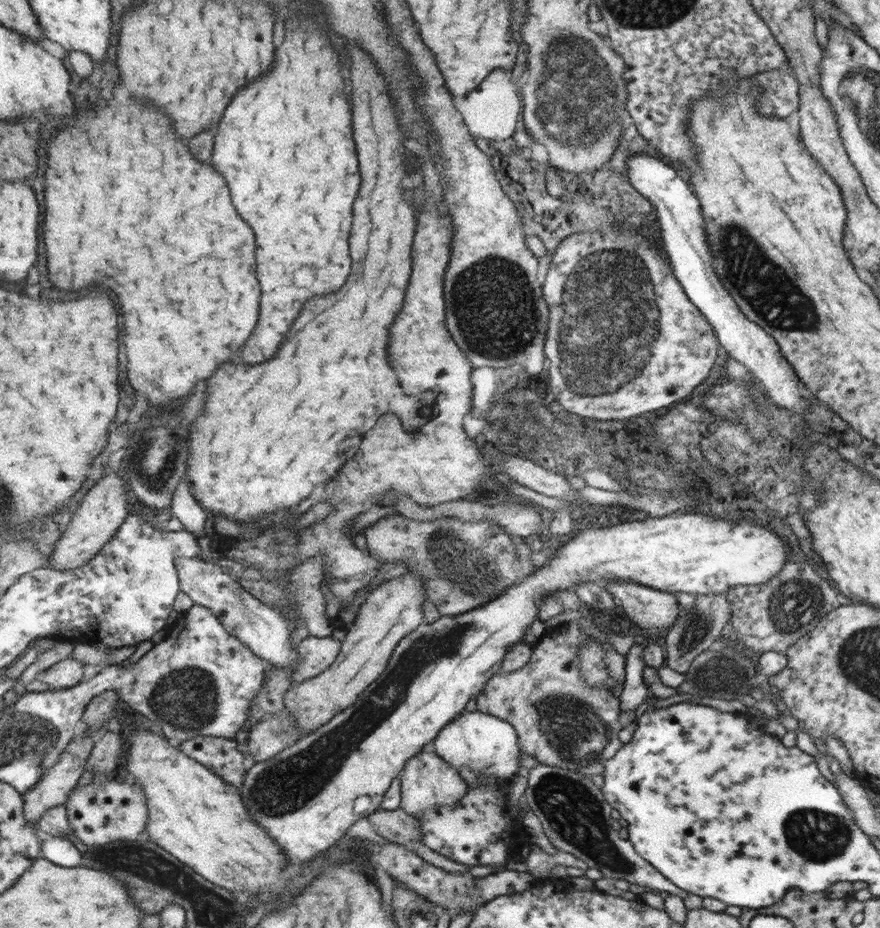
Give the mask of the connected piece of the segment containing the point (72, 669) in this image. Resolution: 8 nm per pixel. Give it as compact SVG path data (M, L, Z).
M72 653L68 658L42 671L37 680L48 684L49 690L71 689L83 682L86 676L84 665L85 662L78 660L75 653Z

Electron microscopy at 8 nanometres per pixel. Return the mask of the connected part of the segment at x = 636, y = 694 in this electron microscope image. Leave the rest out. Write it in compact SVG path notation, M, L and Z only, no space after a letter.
M634 644L626 657L625 683L622 694L619 697L620 706L624 711L636 711L642 704L650 691L642 679L642 670L645 662L643 660L642 645Z

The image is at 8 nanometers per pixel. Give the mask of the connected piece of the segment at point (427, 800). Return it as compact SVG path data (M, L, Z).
M428 746L422 752L415 754L402 773L402 802L400 807L404 813L412 816L414 819L424 815L424 812L434 807L454 807L460 799L466 797L470 789L468 785L458 775L458 770L446 759Z

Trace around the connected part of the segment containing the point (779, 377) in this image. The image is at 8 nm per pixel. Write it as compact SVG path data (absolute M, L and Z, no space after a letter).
M630 153L627 158L627 173L630 184L645 196L656 208L661 226L663 244L679 279L692 304L695 304L711 322L719 337L720 344L734 360L748 367L768 397L777 405L800 416L806 412L805 396L798 391L796 372L780 352L774 338L764 333L755 322L746 319L740 308L725 289L714 269L710 258L710 249L706 244L700 201L695 197L693 188L685 182L678 172L660 161L654 155Z

